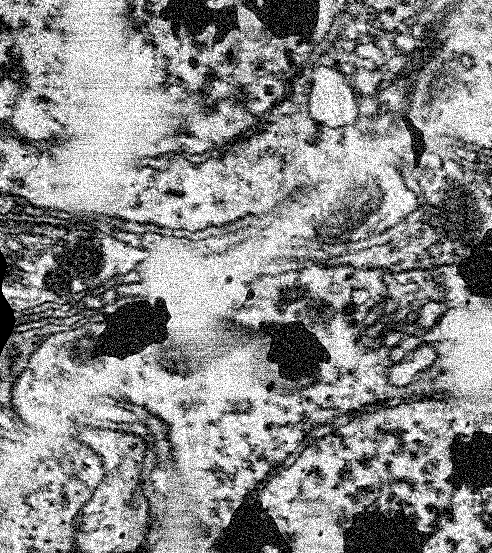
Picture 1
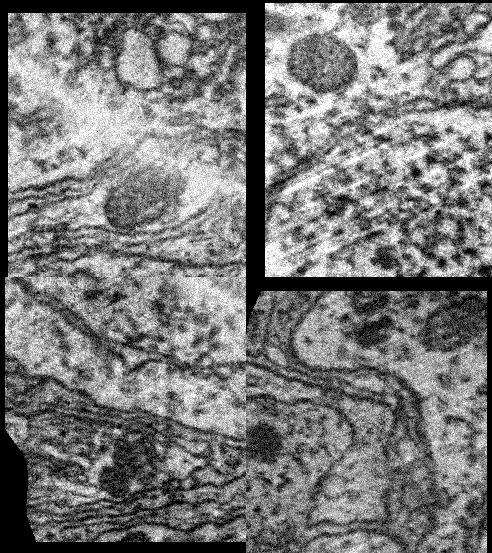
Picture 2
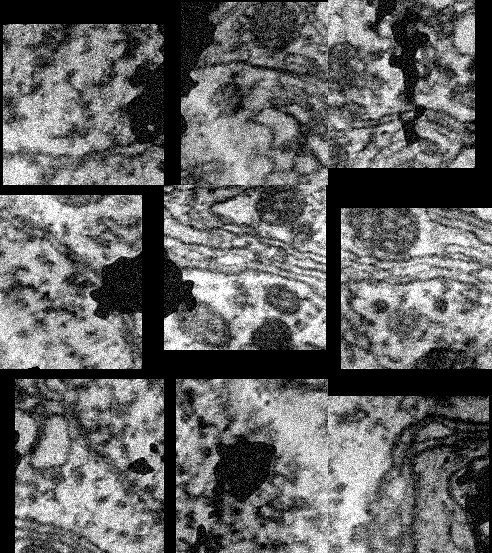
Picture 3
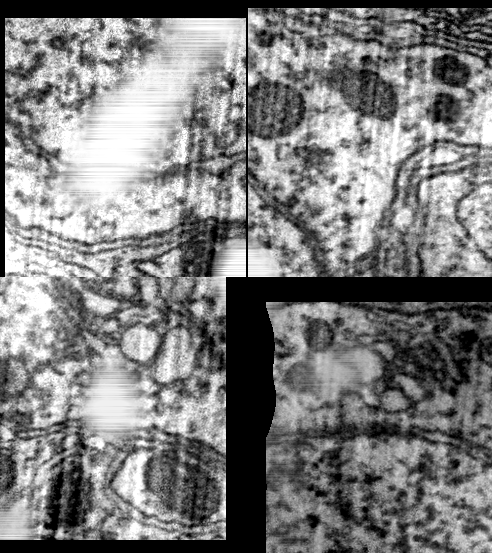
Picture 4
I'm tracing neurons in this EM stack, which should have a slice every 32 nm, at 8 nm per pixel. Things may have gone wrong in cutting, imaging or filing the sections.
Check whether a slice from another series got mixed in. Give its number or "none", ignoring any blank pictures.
none

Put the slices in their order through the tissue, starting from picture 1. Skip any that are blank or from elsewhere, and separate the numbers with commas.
1, 2, 4, 3

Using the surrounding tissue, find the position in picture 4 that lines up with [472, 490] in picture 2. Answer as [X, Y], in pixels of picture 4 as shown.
[331, 254]

